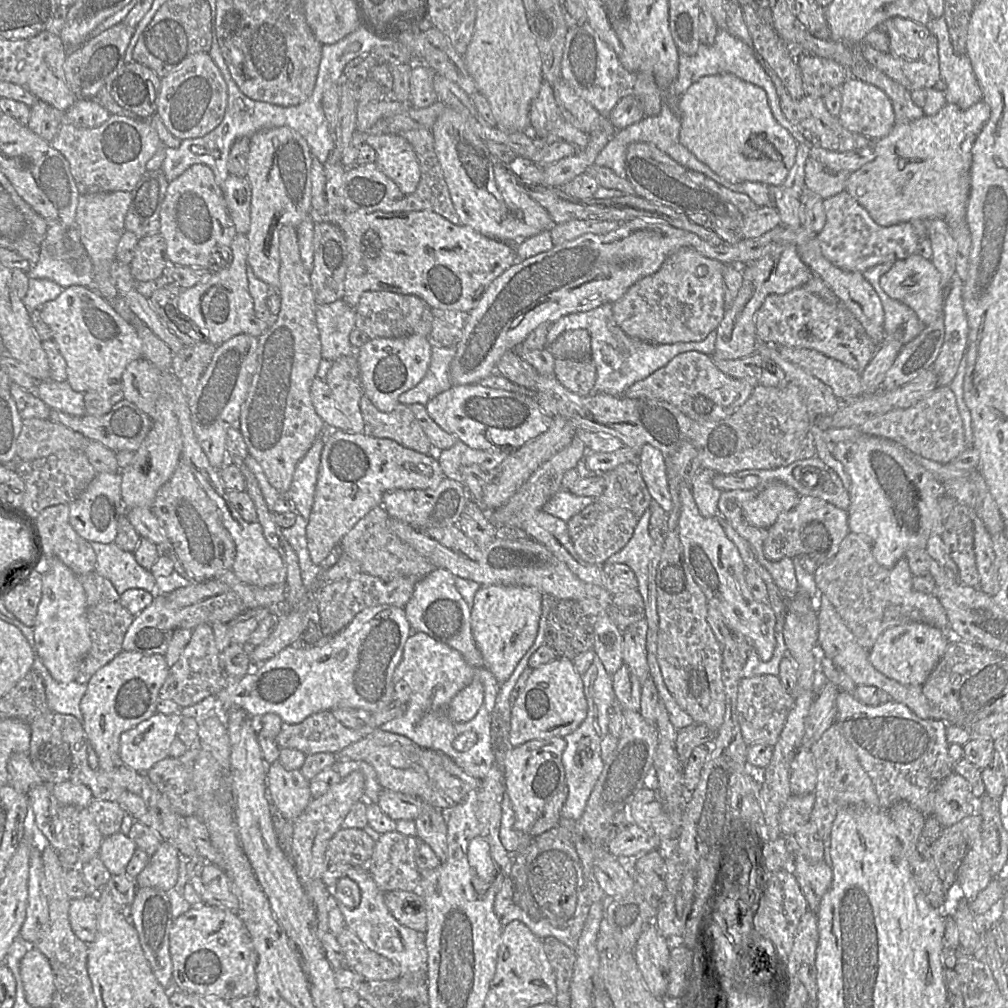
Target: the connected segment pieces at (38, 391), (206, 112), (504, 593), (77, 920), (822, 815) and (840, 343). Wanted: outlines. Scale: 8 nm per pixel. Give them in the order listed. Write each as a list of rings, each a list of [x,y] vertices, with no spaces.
[[[40,381],[32,391],[51,409],[73,416],[85,415],[83,393],[74,391],[67,381]]]
[[[196,53],[188,56],[174,71],[161,78],[156,115],[176,138],[200,138],[221,123],[227,100],[227,85],[219,68],[208,53]]]
[[[502,584],[481,585],[475,594],[470,606],[472,635],[485,667],[500,685],[509,679],[536,639],[543,595],[532,587]]]
[[[95,895],[73,899],[69,906],[70,925],[75,935],[89,945],[97,929],[98,901]]]
[[[836,722],[823,733],[821,738],[810,746],[817,769],[814,789],[815,801],[810,815],[821,839],[829,839],[833,821],[842,808],[854,804],[865,804],[881,808],[874,784],[862,767],[856,752],[844,737]]]
[[[803,286],[782,294],[772,294],[765,298],[755,317],[758,344],[810,348],[860,372],[877,351],[879,344],[867,334],[862,324],[838,299],[823,300],[805,290]]]

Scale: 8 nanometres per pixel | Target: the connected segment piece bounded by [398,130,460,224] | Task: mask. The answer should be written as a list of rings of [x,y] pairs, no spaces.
[[[409,130],[398,135],[406,139],[412,146],[420,166],[420,181],[416,190],[403,200],[403,211],[427,210],[435,212],[454,224],[459,224],[459,217],[451,200],[448,186],[444,179],[441,165],[434,149],[431,130]]]

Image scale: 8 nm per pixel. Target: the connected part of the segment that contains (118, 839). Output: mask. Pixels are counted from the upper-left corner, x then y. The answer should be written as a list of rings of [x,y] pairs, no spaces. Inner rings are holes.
[[[124,832],[103,837],[99,857],[111,875],[126,875],[126,867],[137,850],[135,842]]]

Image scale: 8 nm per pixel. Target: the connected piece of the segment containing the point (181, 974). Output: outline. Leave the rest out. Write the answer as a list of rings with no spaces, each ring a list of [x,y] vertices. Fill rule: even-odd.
[[[208,905],[192,906],[187,912],[175,918],[169,934],[169,946],[173,964],[172,983],[179,991],[227,1001],[256,995],[258,955],[247,928],[235,911]]]

